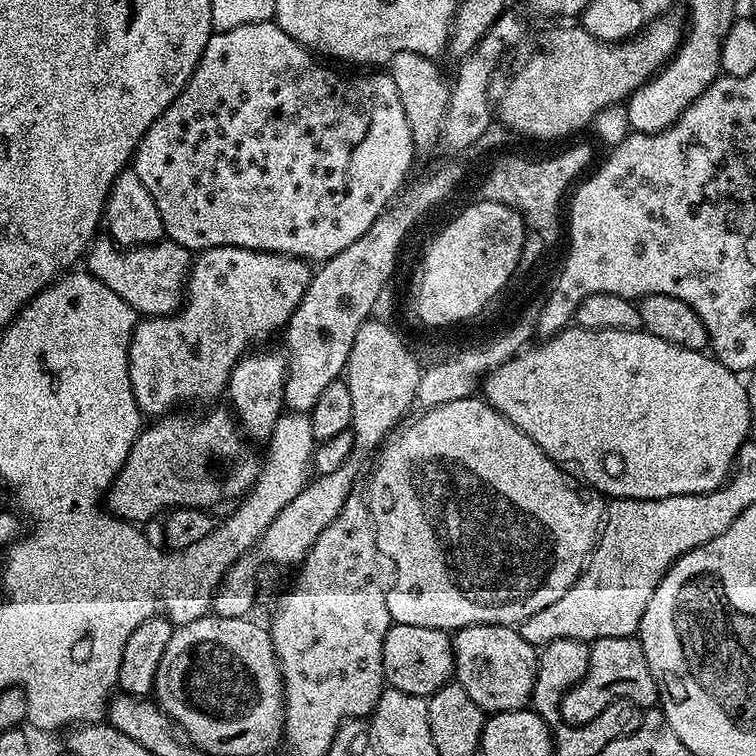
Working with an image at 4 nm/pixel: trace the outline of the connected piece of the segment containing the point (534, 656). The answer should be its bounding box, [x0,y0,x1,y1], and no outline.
[454,624,538,713]

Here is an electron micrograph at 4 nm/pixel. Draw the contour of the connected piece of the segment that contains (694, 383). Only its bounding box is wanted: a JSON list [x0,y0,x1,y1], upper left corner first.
[482,326,753,500]

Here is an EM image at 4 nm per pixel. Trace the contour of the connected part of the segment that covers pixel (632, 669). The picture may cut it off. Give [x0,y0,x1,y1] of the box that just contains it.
[560,636,658,726]

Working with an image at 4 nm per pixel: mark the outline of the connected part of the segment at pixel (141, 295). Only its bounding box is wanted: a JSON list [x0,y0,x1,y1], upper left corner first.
[87,234,190,316]

